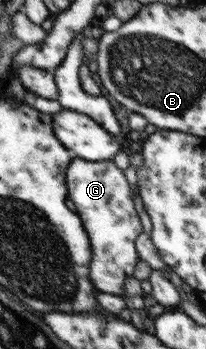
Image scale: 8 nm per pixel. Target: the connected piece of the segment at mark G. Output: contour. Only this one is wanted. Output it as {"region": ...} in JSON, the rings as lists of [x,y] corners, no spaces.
{"region":[[[73,156],[66,170],[66,181],[67,197],[76,206],[92,244],[89,269],[92,283],[96,290],[122,296],[124,284],[134,275],[139,260],[135,241],[142,232],[128,180],[113,160],[91,162]]]}

